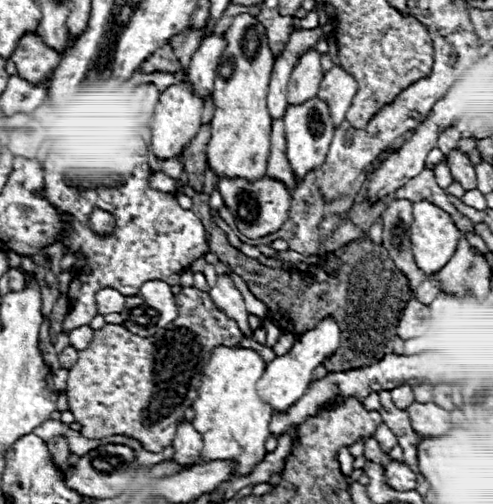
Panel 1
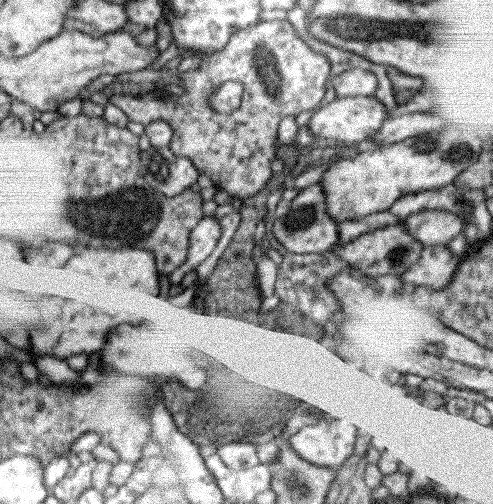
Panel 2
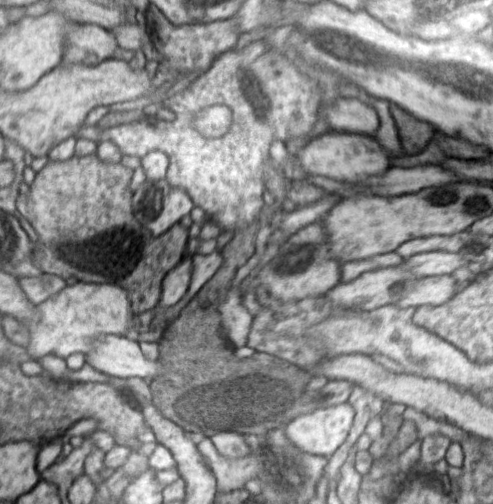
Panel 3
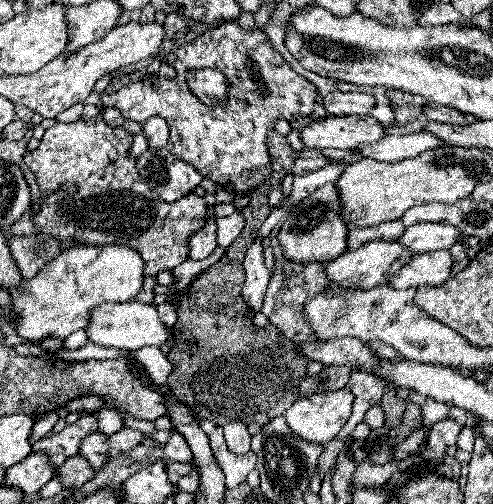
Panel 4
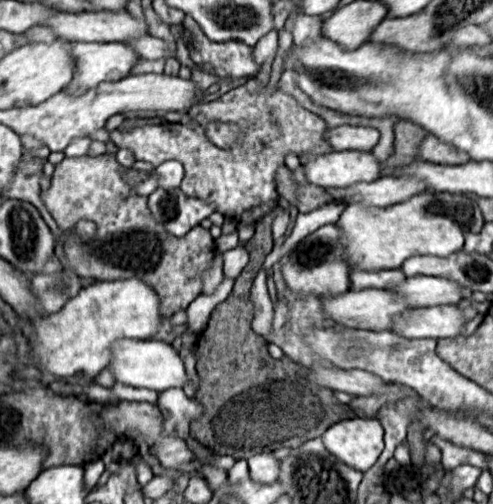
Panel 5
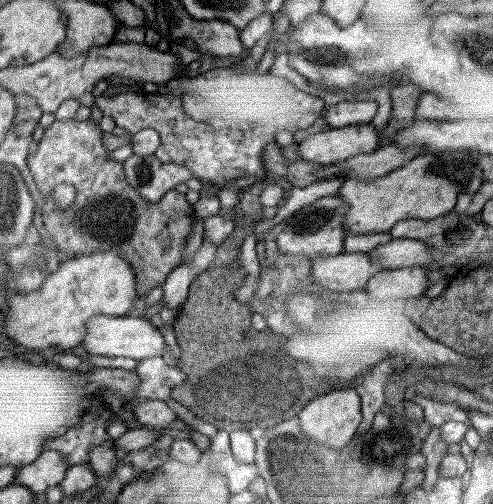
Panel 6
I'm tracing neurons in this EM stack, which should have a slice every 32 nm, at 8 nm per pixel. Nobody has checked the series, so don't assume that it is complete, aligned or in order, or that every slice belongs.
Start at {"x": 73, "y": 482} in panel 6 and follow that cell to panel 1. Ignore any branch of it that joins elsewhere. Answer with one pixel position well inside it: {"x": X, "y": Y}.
{"x": 400, "y": 476}

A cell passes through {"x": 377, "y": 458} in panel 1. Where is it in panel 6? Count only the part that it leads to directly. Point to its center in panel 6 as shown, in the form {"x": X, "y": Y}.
{"x": 102, "y": 464}

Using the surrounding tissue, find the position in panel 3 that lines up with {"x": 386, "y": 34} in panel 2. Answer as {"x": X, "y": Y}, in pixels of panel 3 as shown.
{"x": 386, "y": 64}

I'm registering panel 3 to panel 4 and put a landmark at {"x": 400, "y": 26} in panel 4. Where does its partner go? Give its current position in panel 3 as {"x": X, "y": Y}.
{"x": 403, "y": 35}

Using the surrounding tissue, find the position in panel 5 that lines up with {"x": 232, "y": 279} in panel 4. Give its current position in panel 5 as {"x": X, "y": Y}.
{"x": 241, "y": 314}

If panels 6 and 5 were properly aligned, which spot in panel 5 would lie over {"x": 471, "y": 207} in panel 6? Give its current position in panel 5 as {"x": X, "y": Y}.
{"x": 480, "y": 244}

